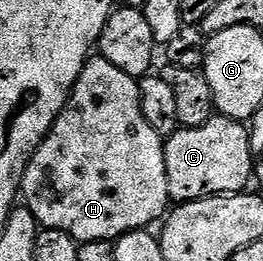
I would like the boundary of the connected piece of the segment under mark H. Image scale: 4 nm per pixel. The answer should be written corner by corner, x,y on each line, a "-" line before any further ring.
91,58
88,59
87,63
83,65
81,74
77,78
77,82
73,86
70,98
67,99
66,106
59,111
59,116
55,120
55,125
47,131
47,135
43,137
41,143
39,143
39,148
31,156
31,161
27,163
27,169
23,172
23,179
21,181
21,200
22,203
27,207
30,212
35,216
35,220
43,228
52,228
53,230
61,230
65,234
69,234
75,239
76,244
81,245
85,242
97,242
98,240
110,240
112,242
119,239
120,236
124,236
126,232
138,232
140,230
150,229
151,223
156,220
156,222
162,221
164,217
168,215
169,212
169,201
171,200
171,195
169,194
169,182
167,181
167,171
165,170
165,150
163,145
165,143
164,137
157,134
157,130
153,130
153,126
149,126
149,122
145,122
145,114
141,114
141,98
139,97
139,80
131,77
125,71
118,69
113,63
102,59
102,58

